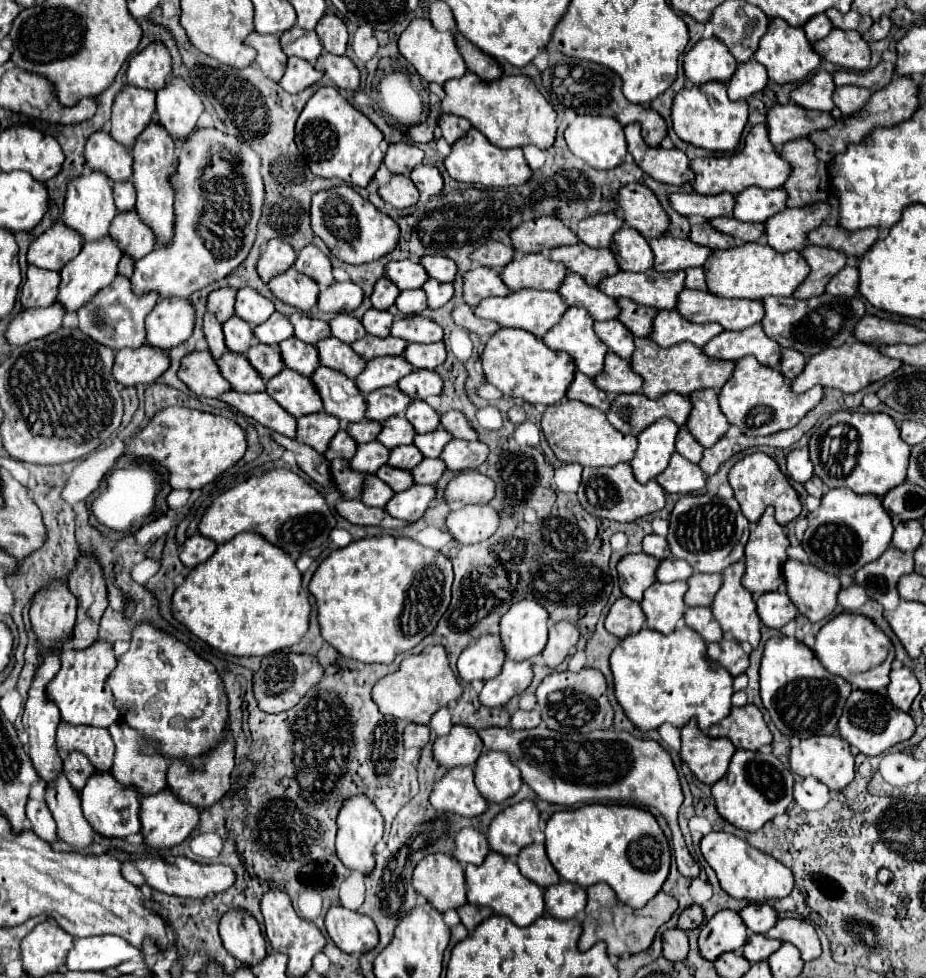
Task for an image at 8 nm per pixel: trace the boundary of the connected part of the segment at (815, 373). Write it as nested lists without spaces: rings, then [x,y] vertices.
[[[852,341],[852,343],[846,343],[844,347],[836,347],[836,349],[828,347],[828,351],[820,351],[816,355],[812,355],[808,359],[808,367],[804,367],[804,371],[792,381],[792,391],[804,393],[814,385],[822,385],[826,389],[834,387],[844,393],[856,393],[856,391],[864,389],[866,385],[892,375],[900,367],[902,367],[902,363],[898,359],[886,357],[884,353],[880,353],[880,349],[876,345]]]

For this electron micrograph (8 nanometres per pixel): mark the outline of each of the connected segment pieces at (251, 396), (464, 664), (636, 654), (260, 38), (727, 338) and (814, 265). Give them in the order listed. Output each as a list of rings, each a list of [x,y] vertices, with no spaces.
[[[228,391],[220,395],[222,401],[230,403],[244,415],[256,419],[264,427],[282,433],[286,437],[296,437],[296,419],[288,415],[268,393],[236,393]]]
[[[482,635],[476,645],[470,645],[466,647],[460,657],[458,657],[458,673],[460,677],[466,681],[466,683],[472,683],[476,679],[480,681],[488,681],[492,677],[496,677],[500,671],[502,671],[502,665],[506,661],[506,653],[504,653],[504,647],[502,647],[502,641],[498,635]]]
[[[686,625],[670,635],[642,627],[640,633],[624,637],[610,655],[610,671],[614,675],[616,701],[642,733],[664,723],[684,727],[690,717],[696,717],[698,727],[706,733],[732,707],[732,675],[708,659],[704,639]]]
[[[250,33],[244,41],[246,45],[254,47],[258,51],[256,61],[264,67],[264,75],[270,77],[272,81],[280,81],[284,75],[284,67],[286,67],[286,55],[280,47],[278,35],[262,35],[262,33]]]
[[[760,323],[742,331],[722,331],[718,337],[706,343],[704,351],[710,357],[730,359],[730,361],[736,361],[744,355],[754,355],[760,363],[770,365],[774,369],[780,367],[782,359],[780,343],[770,339]]]
[[[806,245],[802,255],[808,261],[812,271],[808,279],[802,283],[802,287],[798,287],[794,295],[796,299],[810,299],[824,293],[832,275],[836,275],[848,261],[846,253],[830,247],[818,247],[818,245]]]

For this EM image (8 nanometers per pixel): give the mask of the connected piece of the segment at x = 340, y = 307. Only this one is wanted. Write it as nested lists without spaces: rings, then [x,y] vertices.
[[[352,281],[334,283],[320,293],[318,309],[328,313],[352,313],[354,309],[360,307],[362,299],[364,299],[364,291],[360,291],[356,283]]]

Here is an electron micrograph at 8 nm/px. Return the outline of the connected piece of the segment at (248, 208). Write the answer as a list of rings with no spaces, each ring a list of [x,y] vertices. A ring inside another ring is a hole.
[[[214,127],[194,129],[190,137],[184,139],[178,155],[176,171],[170,179],[176,199],[174,199],[174,237],[160,249],[156,247],[148,255],[136,261],[132,287],[136,293],[158,291],[162,297],[178,295],[190,297],[194,291],[216,283],[230,275],[246,257],[254,245],[262,205],[264,205],[264,181],[260,175],[260,153],[252,147],[242,145],[232,135],[226,135]],[[222,149],[236,151],[236,171],[242,175],[246,185],[244,201],[226,201],[226,195],[218,191],[210,193],[208,187],[202,187],[204,169],[210,165],[214,153]]]

